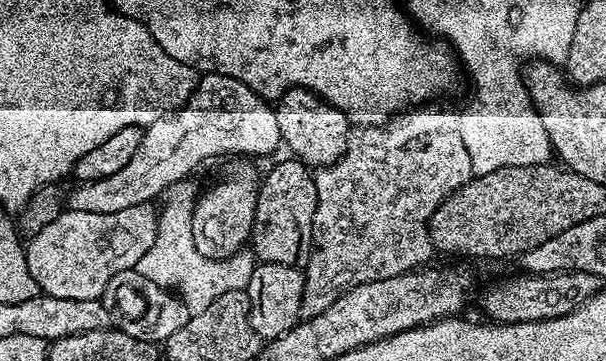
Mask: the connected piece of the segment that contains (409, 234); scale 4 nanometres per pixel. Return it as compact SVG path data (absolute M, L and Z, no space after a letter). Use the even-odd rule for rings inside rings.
M414 106L409 110L403 110L390 117L384 124L372 124L369 126L358 126L351 131L348 138L346 153L326 168L319 168L314 172L314 185L316 186L316 214L312 222L312 238L314 247L310 249L310 260L304 269L306 282L304 284L304 298L300 302L302 320L316 318L340 298L348 290L360 286L364 282L376 282L380 278L396 278L405 272L413 272L431 263L430 255L435 255L434 243L430 240L430 219L432 214L444 201L446 201L457 188L464 186L474 176L472 170L472 158L468 158L468 150L464 146L460 134L460 115L450 108L434 108L438 106Z

